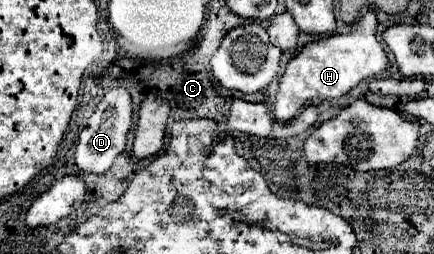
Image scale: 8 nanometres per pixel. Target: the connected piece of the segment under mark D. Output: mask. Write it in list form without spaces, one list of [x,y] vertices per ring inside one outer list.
[[[112,88],[106,92],[98,108],[88,120],[88,126],[80,132],[76,144],[76,166],[80,172],[88,174],[106,174],[114,160],[126,148],[126,134],[132,126],[132,100],[126,88]]]

